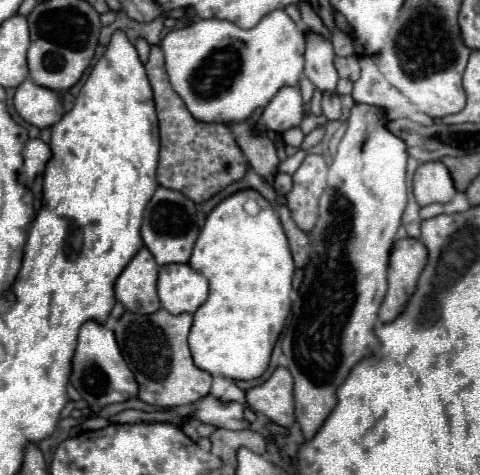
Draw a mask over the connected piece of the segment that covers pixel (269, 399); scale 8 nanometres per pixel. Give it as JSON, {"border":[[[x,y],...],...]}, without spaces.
{"border":[[[278,367],[272,377],[246,393],[254,411],[264,413],[268,419],[282,427],[290,427],[294,419],[294,381],[288,369]]]}

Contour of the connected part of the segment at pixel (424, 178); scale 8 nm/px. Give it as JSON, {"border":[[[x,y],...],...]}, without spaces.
{"border":[[[422,163],[414,173],[414,197],[420,207],[430,203],[448,203],[454,195],[454,183],[444,163]]]}

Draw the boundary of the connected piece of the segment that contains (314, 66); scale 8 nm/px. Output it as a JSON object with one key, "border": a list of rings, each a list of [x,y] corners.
{"border":[[[306,29],[306,65],[304,65],[304,75],[320,89],[320,91],[336,91],[336,83],[338,83],[338,73],[334,69],[334,49],[332,43]]]}

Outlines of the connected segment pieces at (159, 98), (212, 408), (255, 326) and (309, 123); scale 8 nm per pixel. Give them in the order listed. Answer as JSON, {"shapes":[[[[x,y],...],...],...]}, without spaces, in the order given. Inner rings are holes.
{"shapes":[[[[158,45],[150,49],[146,75],[154,91],[154,103],[160,121],[162,149],[156,173],[158,183],[162,187],[188,195],[188,199],[192,199],[194,203],[202,203],[226,189],[230,183],[240,181],[246,175],[246,159],[240,147],[236,145],[232,131],[224,123],[202,123],[192,117],[188,107],[184,107],[180,95],[176,95],[176,91],[170,85],[164,67],[164,53]]],[[[204,397],[200,405],[190,415],[202,423],[210,423],[222,429],[248,429],[250,423],[244,421],[244,405],[240,403],[220,403],[214,397]]],[[[244,189],[226,197],[208,215],[194,245],[190,267],[206,275],[210,283],[208,299],[196,309],[188,335],[188,345],[196,367],[208,371],[212,377],[226,377],[232,381],[252,381],[262,377],[262,373],[268,369],[272,347],[278,341],[290,313],[290,291],[294,277],[294,261],[288,239],[272,205],[254,189]]],[[[308,113],[304,119],[302,120],[301,124],[300,124],[300,128],[302,130],[302,132],[304,133],[304,135],[309,134],[312,130],[314,130],[317,127],[320,126],[324,126],[327,123],[326,118],[323,115],[320,116],[315,116],[312,113]],[[302,123],[306,124],[307,131],[303,131],[303,125]]]]}

